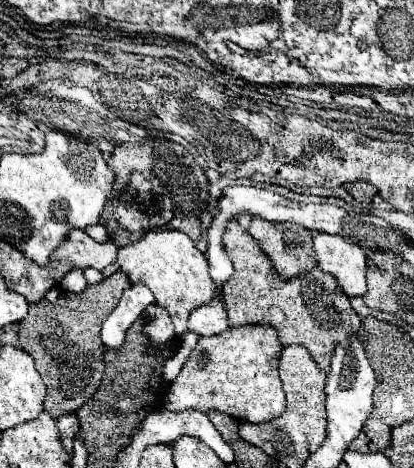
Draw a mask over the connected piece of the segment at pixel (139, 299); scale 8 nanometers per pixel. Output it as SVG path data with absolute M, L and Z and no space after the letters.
M131 285L125 293L115 311L103 321L101 329L101 341L109 349L119 349L123 347L125 333L133 321L143 313L147 305L155 303L155 297L149 293L147 287L143 285Z

